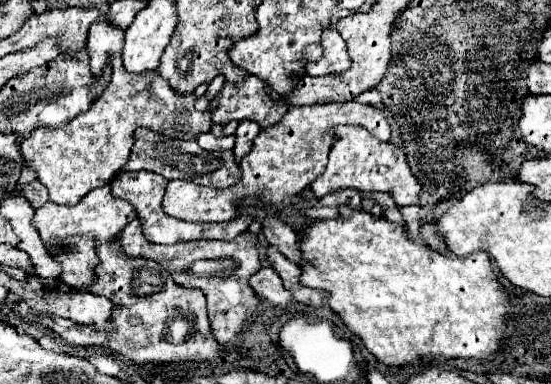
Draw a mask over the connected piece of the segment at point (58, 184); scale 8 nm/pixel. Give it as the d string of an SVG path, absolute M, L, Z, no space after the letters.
M95 21L89 27L89 39L87 39L87 51L91 55L91 71L93 75L101 75L101 69L105 63L113 65L111 83L107 85L101 99L97 99L87 113L79 113L69 125L57 127L57 129L35 129L29 137L21 141L21 153L27 161L27 167L37 173L37 179L49 189L49 199L57 205L77 205L89 191L97 187L105 187L111 183L111 179L119 173L119 169L129 159L129 145L131 135L137 127L147 127L163 135L179 137L179 139L197 139L201 133L211 131L209 113L195 111L195 97L181 97L175 95L173 89L169 89L169 83L153 73L125 73L125 67L121 65L121 41L123 31L119 27L109 25L107 21Z

